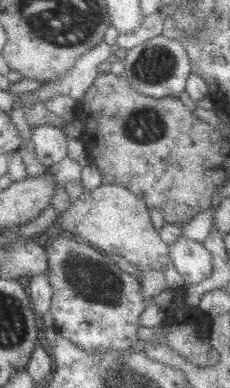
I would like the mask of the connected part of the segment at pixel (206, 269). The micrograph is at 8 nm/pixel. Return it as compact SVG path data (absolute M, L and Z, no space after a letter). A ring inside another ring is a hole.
M183 237L172 245L172 251L174 265L189 285L200 283L212 275L212 254L203 243Z

